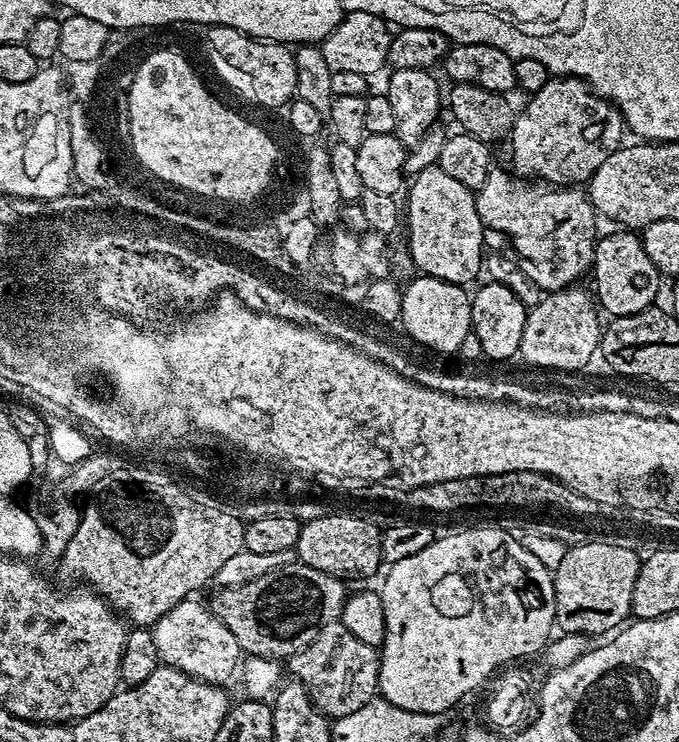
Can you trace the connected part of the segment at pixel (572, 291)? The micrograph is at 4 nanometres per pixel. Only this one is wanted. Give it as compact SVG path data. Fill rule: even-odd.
M580 286L562 288L559 292L541 295L538 303L528 308L526 327L522 330L519 359L524 359L526 363L533 364L536 368L557 368L560 372L572 372L575 368L586 367L591 362L592 355L594 357L597 355L602 335L601 313L598 311L597 301L589 293L588 296Z

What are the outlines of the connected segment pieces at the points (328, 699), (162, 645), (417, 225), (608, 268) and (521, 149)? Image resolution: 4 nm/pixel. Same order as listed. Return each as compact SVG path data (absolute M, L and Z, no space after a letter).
M342 623L327 624L318 633L316 640L310 642L310 646L306 646L298 654L288 657L287 667L296 675L293 677L298 683L308 692L313 706L328 718L354 714L354 710L366 706L366 702L377 699L380 687L380 653L377 649L366 646L366 642L354 638L354 634L350 634L350 630L346 630L346 626Z
M196 598L178 602L150 628L154 646L160 655L160 664L182 670L187 676L207 684L227 685L227 680L237 675L242 663L238 638L230 634L224 623L212 613L207 603L199 604Z
M427 168L411 177L407 189L406 228L408 224L408 252L419 271L451 284L467 285L476 271L482 268L482 253L486 229L478 218L473 189L450 178L446 170Z
M612 230L609 236L601 235L596 241L596 253L592 255L590 276L596 279L595 299L609 317L629 316L653 307L657 303L656 291L660 288L660 271L650 262L644 249L644 241L635 231Z
M558 76L550 78L539 88L536 92L531 93L527 97L528 105L524 109L515 113L515 124L512 127L510 133L510 141L512 140L512 164L515 175L520 178L532 178L528 176L537 176L540 180L549 180L547 182L552 186L580 186L585 182L592 179L594 170L598 170L598 166L602 166L602 162L606 162L606 158L610 158L610 154L615 152L617 148L621 147L623 136L626 136L626 125L623 119L620 117L620 112L617 111L615 105L608 103L608 101L596 95L591 91L587 84L583 80L578 80L574 76Z

